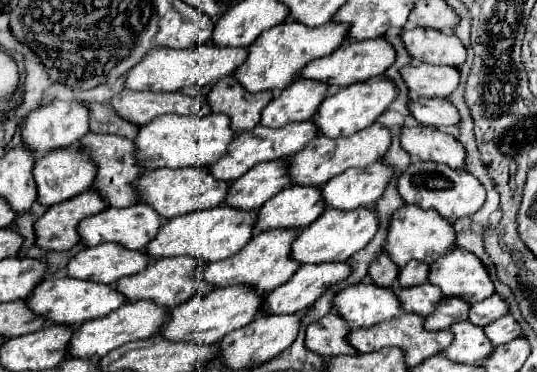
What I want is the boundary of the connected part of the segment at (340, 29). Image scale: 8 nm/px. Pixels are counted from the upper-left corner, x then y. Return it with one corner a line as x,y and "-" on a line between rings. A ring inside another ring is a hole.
287,20
279,26
273,26
271,30
265,30
265,34
259,34
259,38
249,46
249,56
243,66
237,68
237,80
245,86
249,92
263,92
263,90
285,90
289,88
297,78
299,72
313,60
329,56
333,50
337,50
349,36
349,24
339,22
327,22
325,26
305,26
295,20

